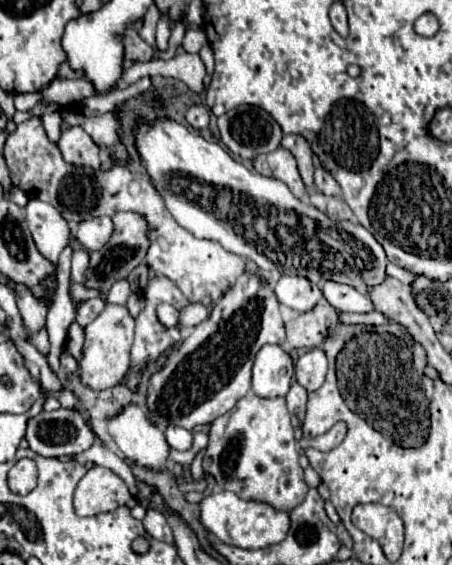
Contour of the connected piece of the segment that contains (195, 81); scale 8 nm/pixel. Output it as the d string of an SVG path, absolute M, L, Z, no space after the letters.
M179 52L175 58L171 60L151 60L151 62L135 62L131 68L123 70L121 74L121 82L117 82L117 86L113 86L115 90L123 90L131 84L135 84L139 78L143 76L167 76L167 78L177 78L181 82L185 82L193 92L201 94L205 90L203 86L203 78L205 78L205 66L199 58L199 54L187 54L187 52Z

